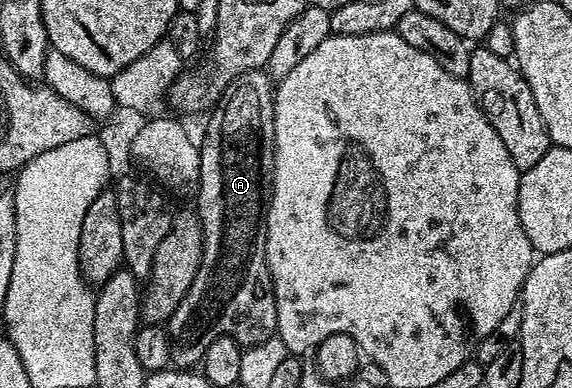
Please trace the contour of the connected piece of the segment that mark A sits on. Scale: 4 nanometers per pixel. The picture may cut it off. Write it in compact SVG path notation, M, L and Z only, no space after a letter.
M256 68L250 72L245 72L241 76L226 83L215 107L208 113L209 125L205 128L205 137L199 140L201 149L201 169L199 178L201 179L195 185L197 192L197 204L195 203L195 214L201 219L201 229L203 230L203 258L199 262L199 272L195 274L195 282L191 282L191 290L179 302L179 310L171 314L167 322L167 331L169 334L169 345L171 346L171 364L177 370L193 370L198 367L205 359L207 346L215 342L215 338L230 335L237 324L235 339L238 344L246 349L255 347L259 343L267 342L275 336L277 330L277 303L273 297L273 279L269 277L269 267L265 261L265 214L269 210L269 197L271 195L271 177L273 174L273 135L275 126L273 125L273 98L275 95L275 81L268 71Z

